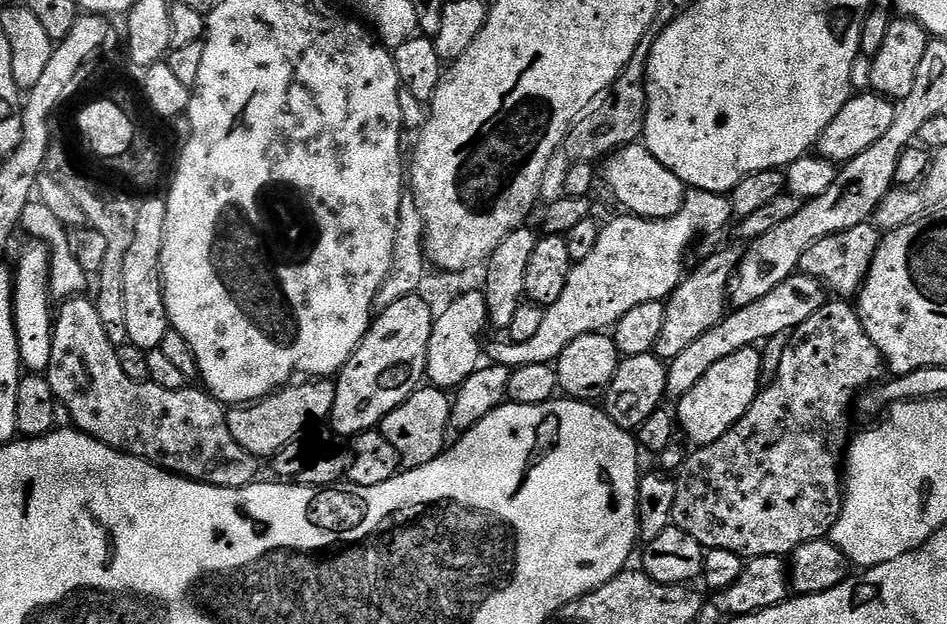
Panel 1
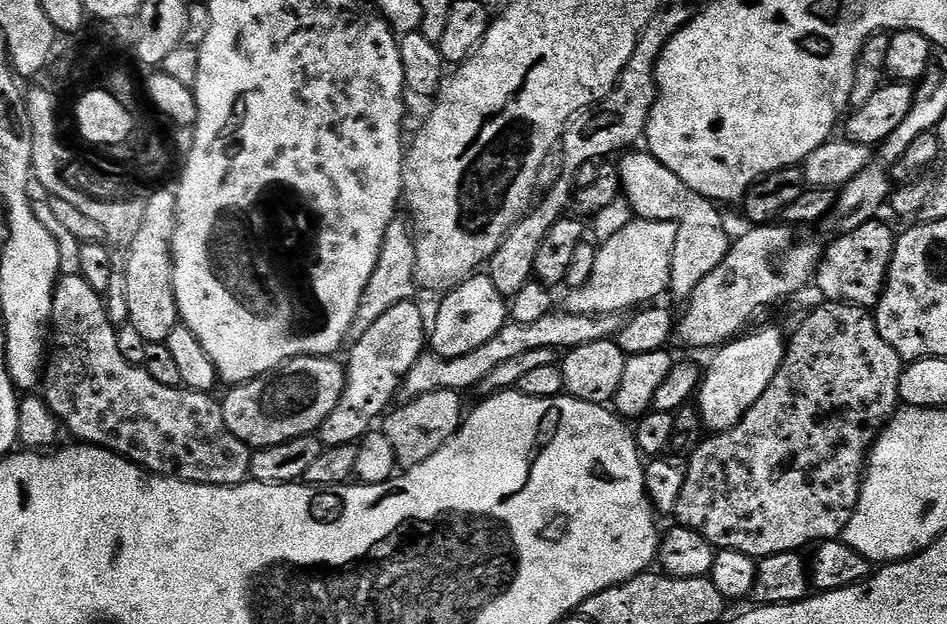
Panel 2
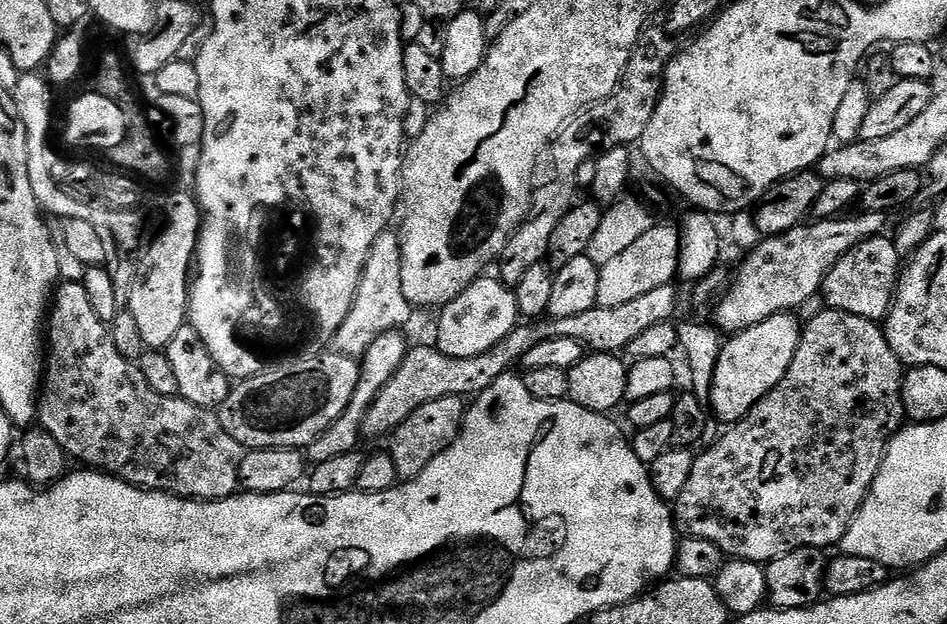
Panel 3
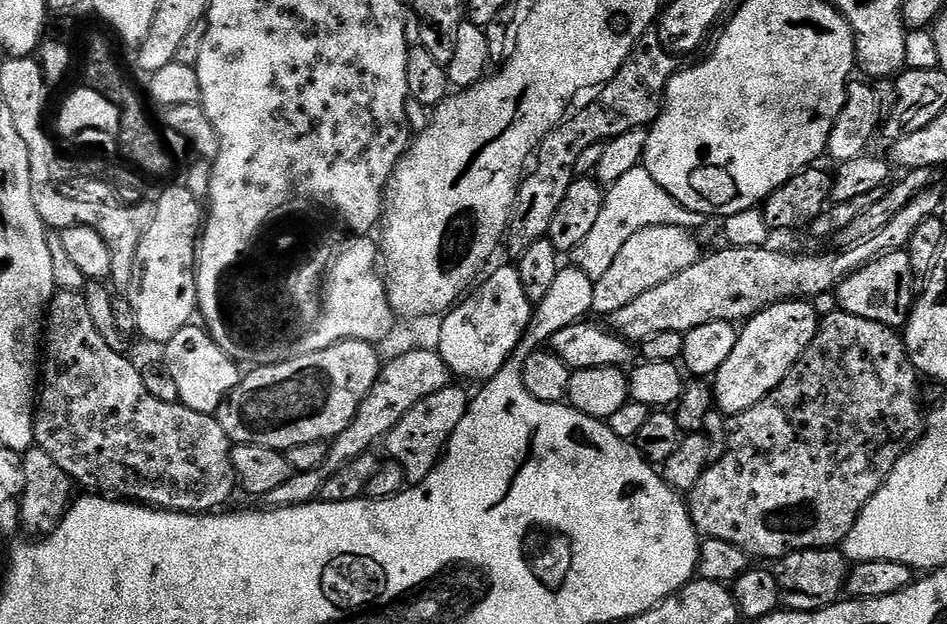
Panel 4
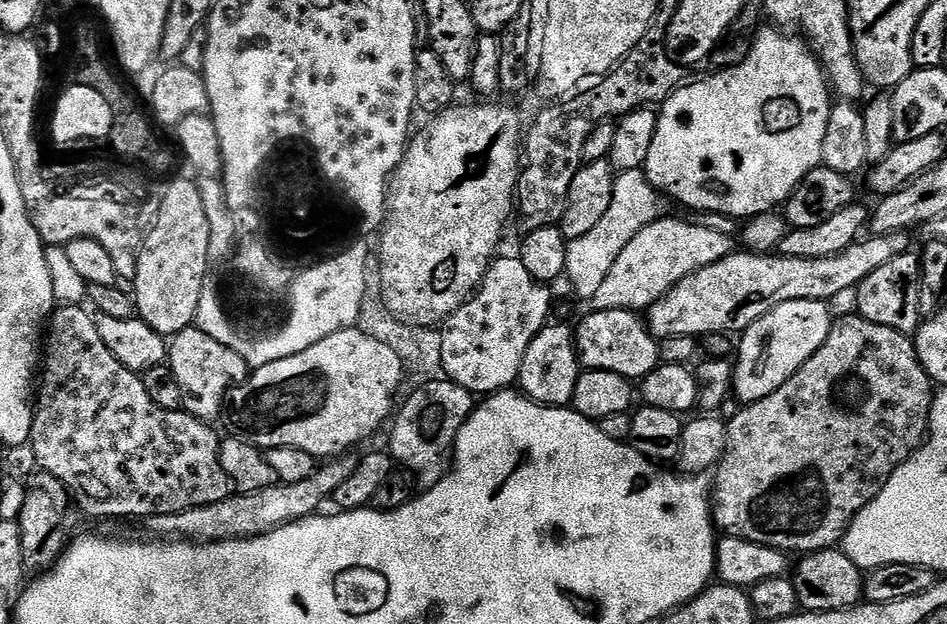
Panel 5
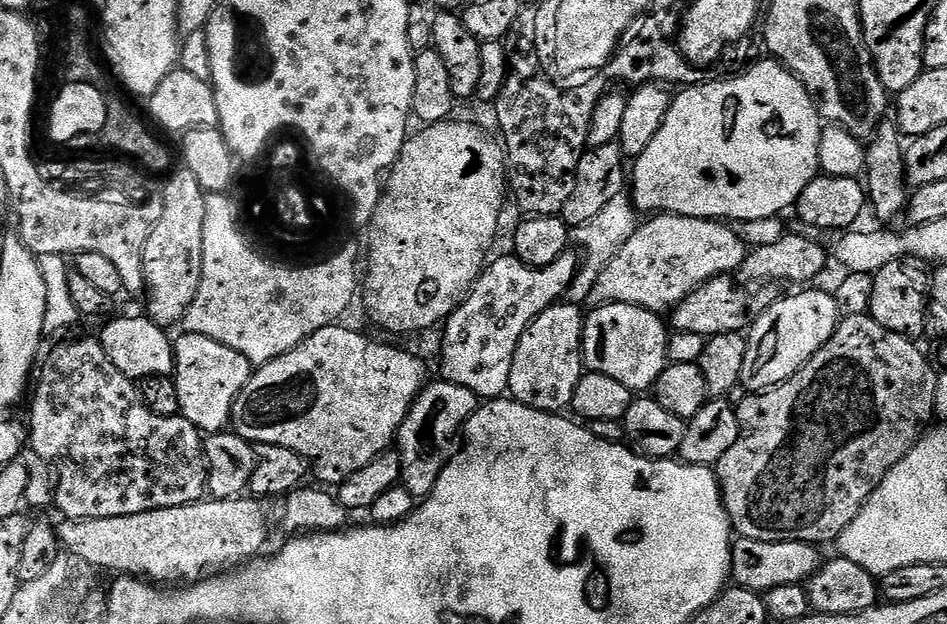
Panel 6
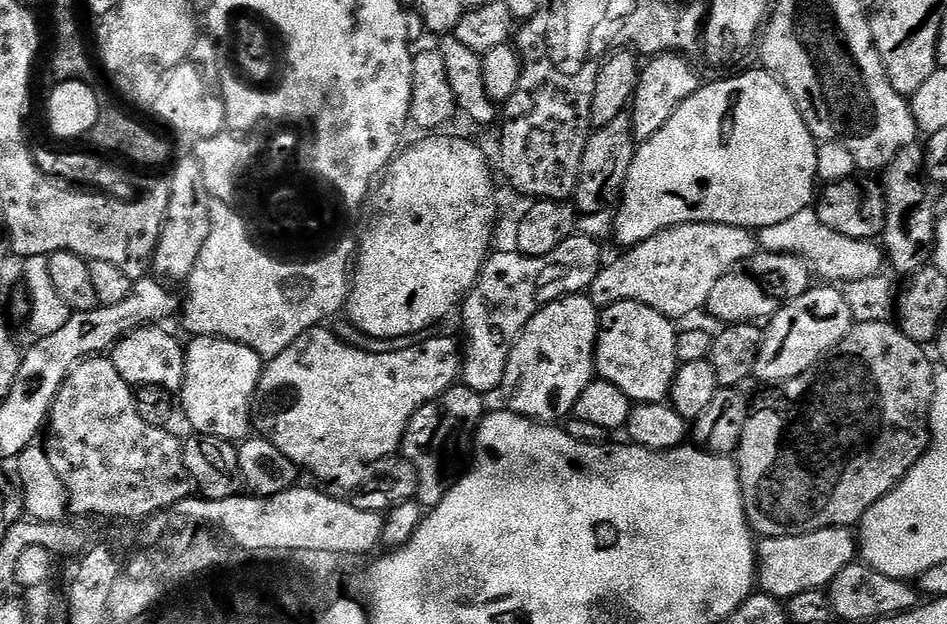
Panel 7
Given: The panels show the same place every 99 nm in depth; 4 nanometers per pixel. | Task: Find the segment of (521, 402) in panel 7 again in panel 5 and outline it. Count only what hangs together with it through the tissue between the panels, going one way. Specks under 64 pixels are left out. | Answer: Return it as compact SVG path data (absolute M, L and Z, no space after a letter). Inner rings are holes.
M549 323L526 346L518 388L528 399L539 404L549 404L551 408L562 408L571 405L574 398L574 386L578 386L578 378L582 371L579 356L576 355L576 342L571 327L564 324Z

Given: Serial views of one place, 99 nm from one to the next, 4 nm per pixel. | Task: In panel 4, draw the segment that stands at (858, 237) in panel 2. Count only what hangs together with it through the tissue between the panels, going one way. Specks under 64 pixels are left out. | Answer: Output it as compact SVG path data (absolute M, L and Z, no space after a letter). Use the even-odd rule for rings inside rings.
M907 251L888 252L879 256L874 262L862 266L860 270L850 274L834 290L839 311L854 314L858 318L866 318L870 322L878 322L887 328L903 329L912 312L914 291L912 292L912 267Z

